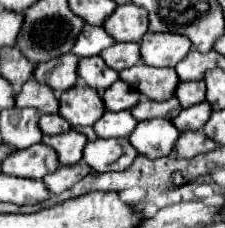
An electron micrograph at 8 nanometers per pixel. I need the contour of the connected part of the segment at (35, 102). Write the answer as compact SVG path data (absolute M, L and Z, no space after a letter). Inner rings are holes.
M28 80L16 94L18 108L38 108L40 114L56 114L60 108L60 98L48 84L38 84L38 80Z

